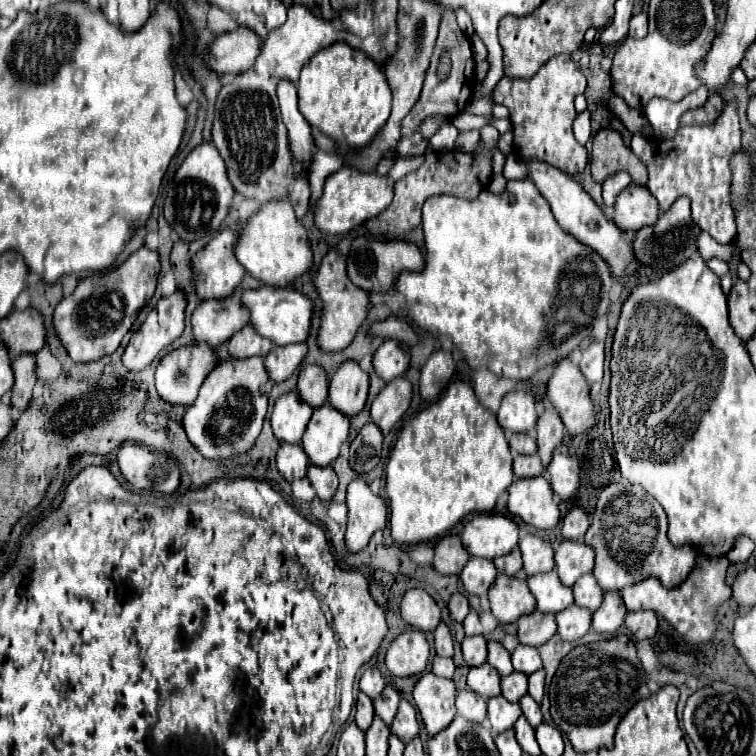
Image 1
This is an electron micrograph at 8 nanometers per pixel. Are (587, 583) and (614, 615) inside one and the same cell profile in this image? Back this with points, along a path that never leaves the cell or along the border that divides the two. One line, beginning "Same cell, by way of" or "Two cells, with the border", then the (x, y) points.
Two cells, with the border (593, 613), (596, 612), (596, 610), (598, 610), (598, 608), (602, 605), (605, 593)

